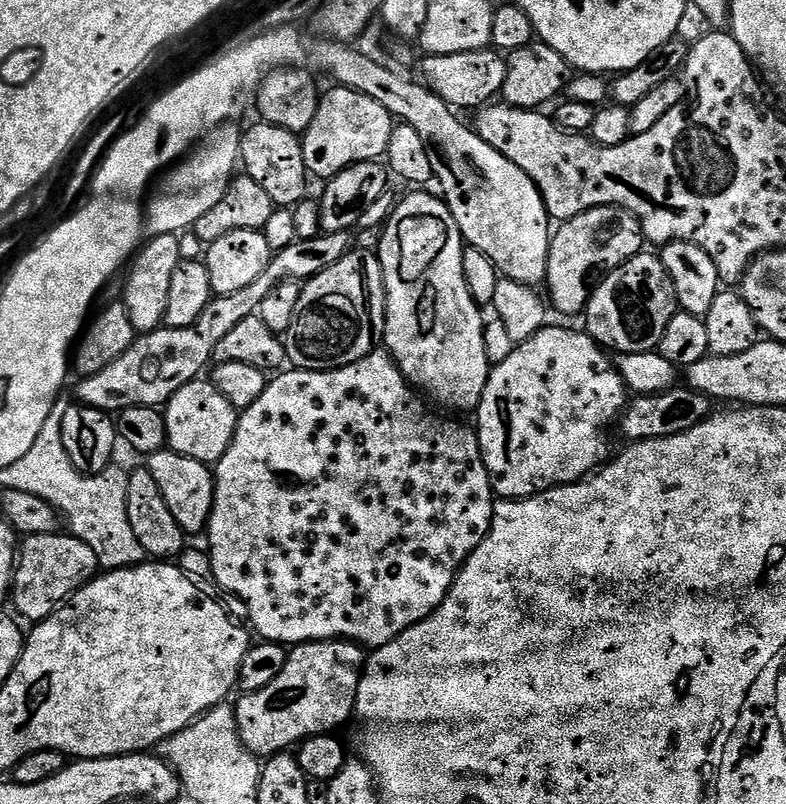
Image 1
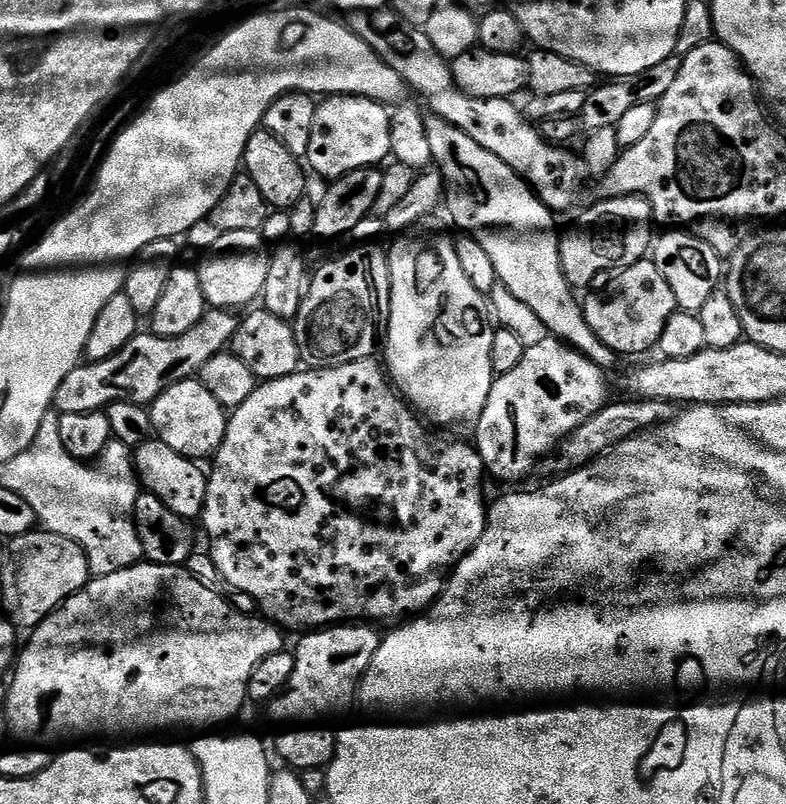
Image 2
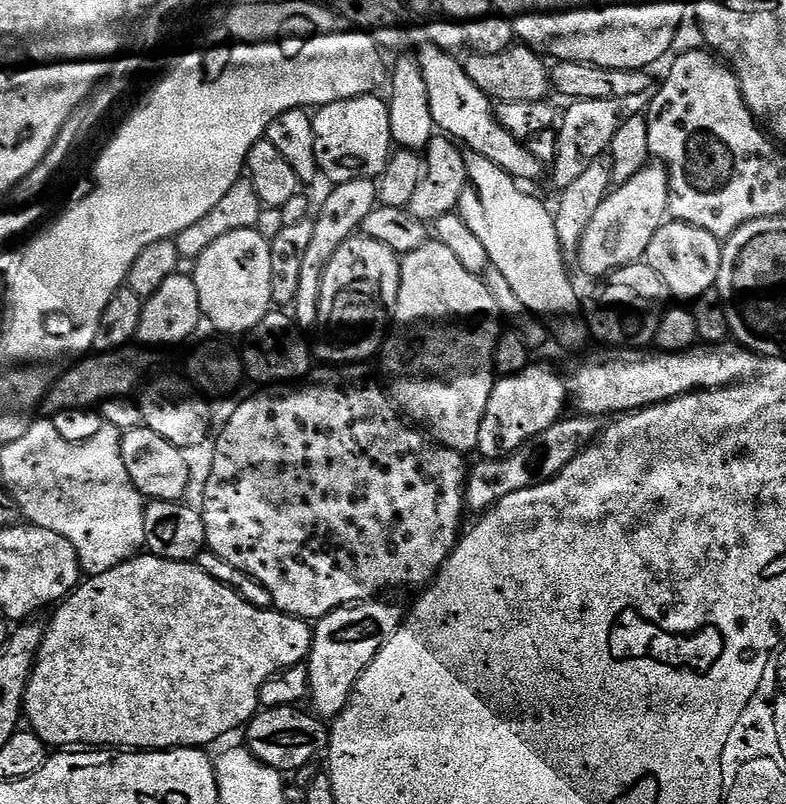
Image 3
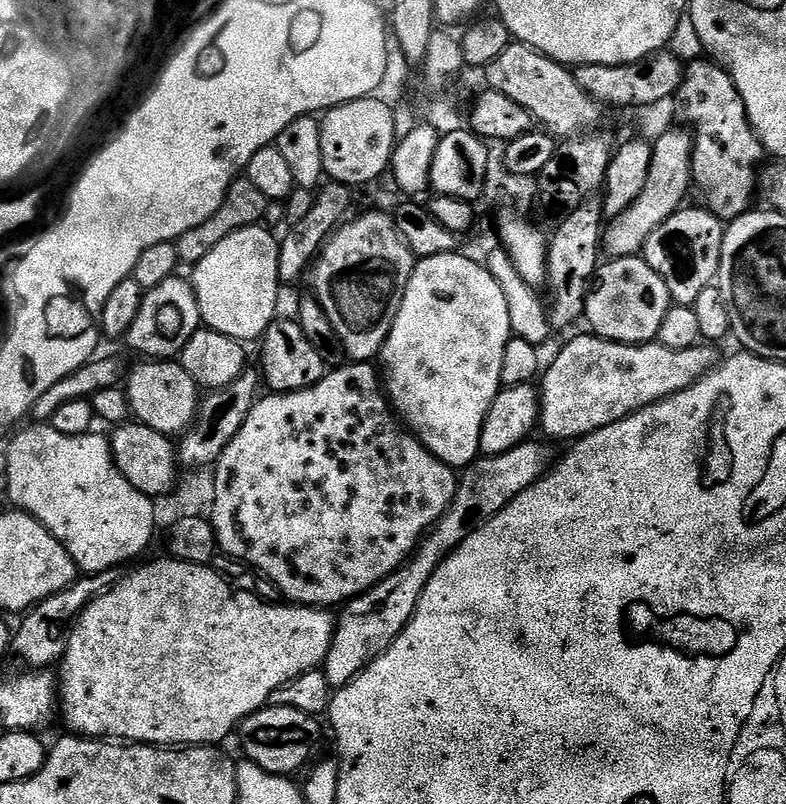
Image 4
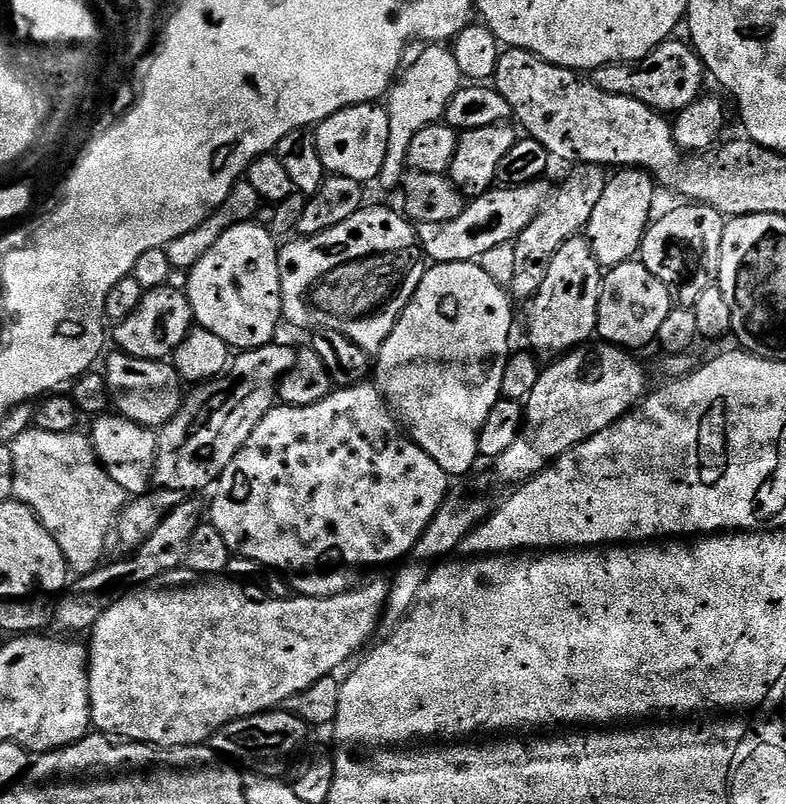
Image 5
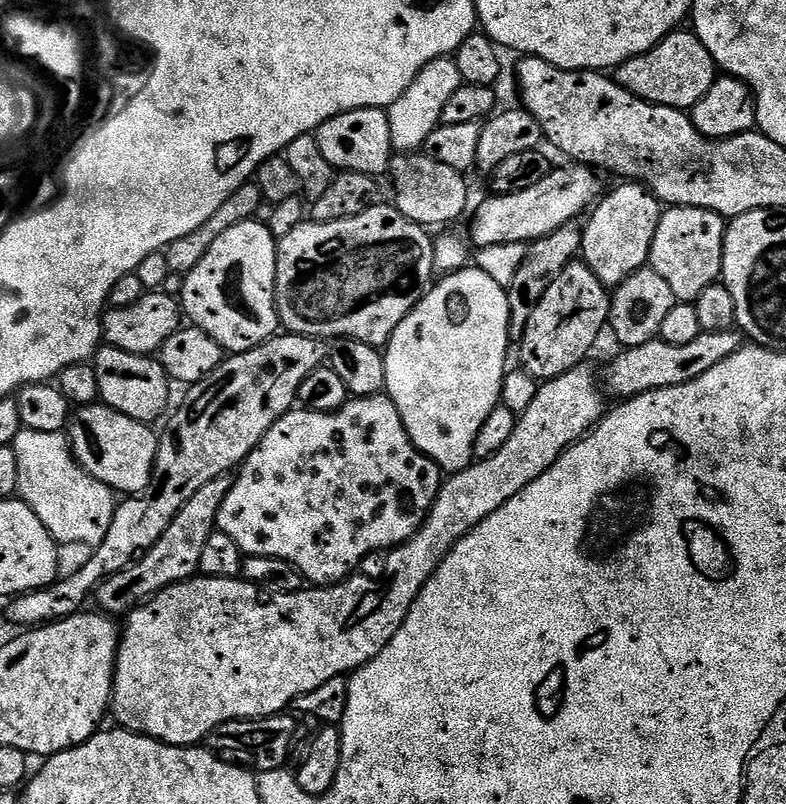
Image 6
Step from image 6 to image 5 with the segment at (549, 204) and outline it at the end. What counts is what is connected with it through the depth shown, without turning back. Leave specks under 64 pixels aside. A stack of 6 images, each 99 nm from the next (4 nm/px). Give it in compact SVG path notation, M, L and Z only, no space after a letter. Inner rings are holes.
M543 179L532 184L519 186L496 186L491 192L469 199L458 218L450 218L450 222L426 222L420 224L418 235L420 245L424 247L424 255L432 264L449 264L450 262L479 261L486 250L494 250L494 246L512 244L517 236L536 220L536 216L544 209L550 199L550 188L544 185Z

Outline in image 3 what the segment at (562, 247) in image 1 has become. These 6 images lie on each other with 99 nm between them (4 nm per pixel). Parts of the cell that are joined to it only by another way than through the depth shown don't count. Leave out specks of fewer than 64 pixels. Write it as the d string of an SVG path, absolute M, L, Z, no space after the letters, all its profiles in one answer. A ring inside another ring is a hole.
M649 166L613 187L583 232L576 246L581 270L598 280L628 264L643 261L654 234L669 219L668 173L663 167Z

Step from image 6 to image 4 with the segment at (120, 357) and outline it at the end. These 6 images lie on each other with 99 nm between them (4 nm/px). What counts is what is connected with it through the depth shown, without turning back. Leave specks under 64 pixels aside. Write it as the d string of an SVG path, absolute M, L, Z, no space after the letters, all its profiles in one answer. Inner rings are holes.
M171 359L151 362L140 362L132 373L126 376L126 391L128 394L128 406L131 415L139 423L150 426L154 430L164 433L172 438L191 428L192 421L196 419L198 407L198 385L186 370Z

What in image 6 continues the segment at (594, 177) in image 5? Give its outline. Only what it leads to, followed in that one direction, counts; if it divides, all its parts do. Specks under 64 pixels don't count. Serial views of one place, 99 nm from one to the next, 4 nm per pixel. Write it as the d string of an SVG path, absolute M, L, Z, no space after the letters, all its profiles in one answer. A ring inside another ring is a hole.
M573 222L563 224L554 234L546 234L546 238L531 241L527 245L522 266L514 274L514 282L508 287L508 301L510 302L510 330L508 331L509 341L518 342L524 337L526 326L534 314L534 306L542 302L542 294L550 290L550 282L566 270L566 266L573 263L581 255L584 247L584 229L579 223Z

